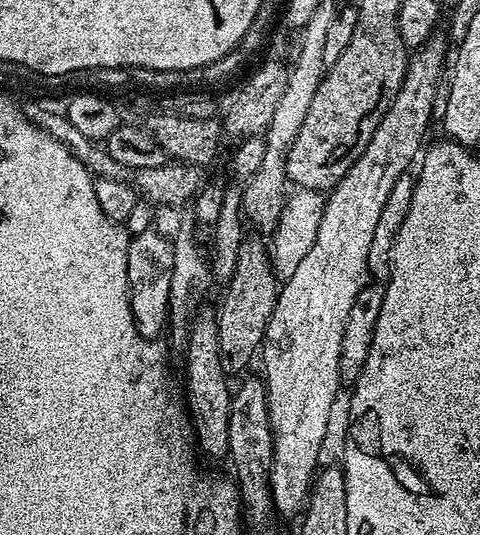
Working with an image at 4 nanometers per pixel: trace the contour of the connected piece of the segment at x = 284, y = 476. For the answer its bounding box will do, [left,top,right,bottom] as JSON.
[261,36,449,513]

